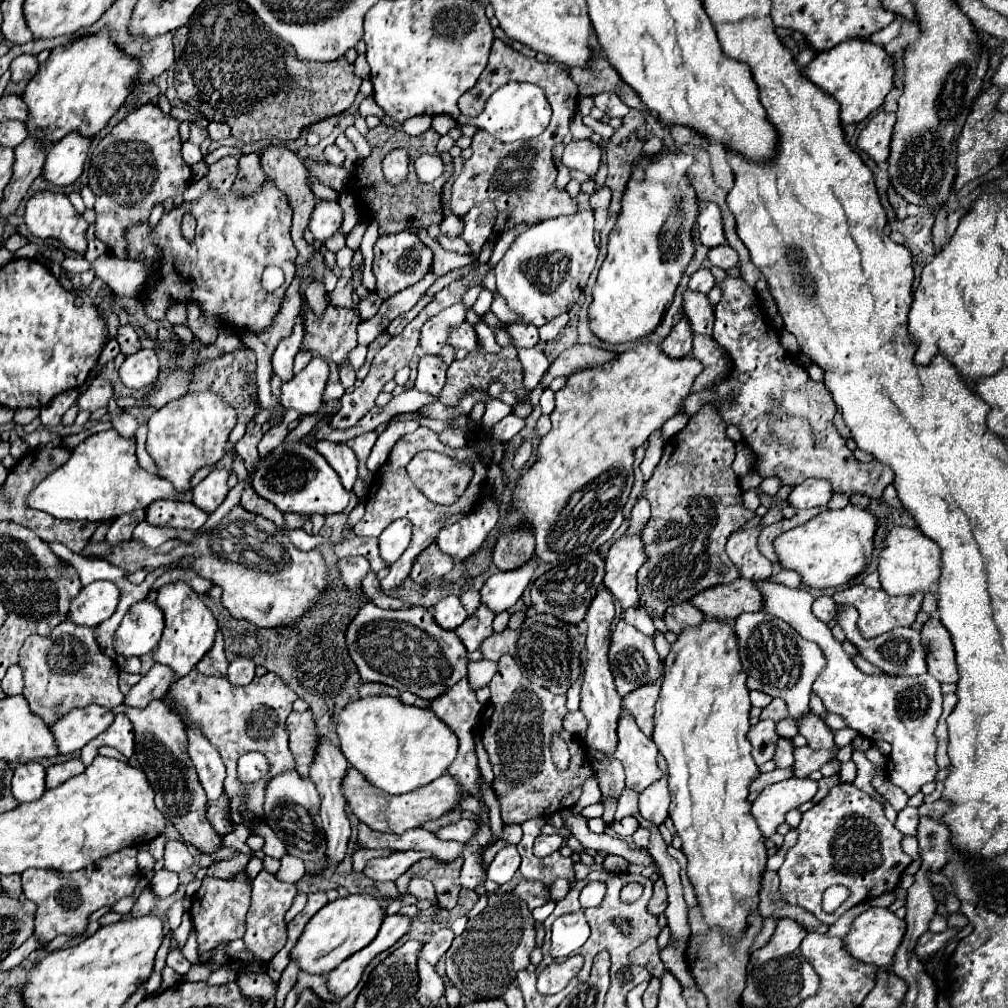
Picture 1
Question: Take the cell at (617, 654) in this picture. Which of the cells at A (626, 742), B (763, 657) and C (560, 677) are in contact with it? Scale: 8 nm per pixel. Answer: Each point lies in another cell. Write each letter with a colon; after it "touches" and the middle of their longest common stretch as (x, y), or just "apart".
A: apart
B: apart
C: apart

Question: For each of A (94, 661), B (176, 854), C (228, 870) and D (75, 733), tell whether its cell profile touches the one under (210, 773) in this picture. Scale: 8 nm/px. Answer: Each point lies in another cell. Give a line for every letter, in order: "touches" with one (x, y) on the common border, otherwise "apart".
A: apart
B: apart
C: apart
D: apart

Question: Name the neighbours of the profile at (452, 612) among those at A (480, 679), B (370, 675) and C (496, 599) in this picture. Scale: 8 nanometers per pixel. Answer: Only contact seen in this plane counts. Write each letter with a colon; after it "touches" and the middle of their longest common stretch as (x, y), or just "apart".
A: apart
B: touches (438, 624)
C: apart

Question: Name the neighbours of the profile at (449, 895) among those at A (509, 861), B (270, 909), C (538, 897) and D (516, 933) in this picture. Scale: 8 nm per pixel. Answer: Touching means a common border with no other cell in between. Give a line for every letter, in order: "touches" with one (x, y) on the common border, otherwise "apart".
A: apart
B: apart
C: apart
D: apart

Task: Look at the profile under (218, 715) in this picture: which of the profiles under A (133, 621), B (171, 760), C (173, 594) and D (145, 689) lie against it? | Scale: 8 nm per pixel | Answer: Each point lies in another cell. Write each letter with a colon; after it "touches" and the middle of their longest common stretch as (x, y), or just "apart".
A: apart
B: touches (169, 707)
C: touches (186, 674)
D: touches (168, 688)

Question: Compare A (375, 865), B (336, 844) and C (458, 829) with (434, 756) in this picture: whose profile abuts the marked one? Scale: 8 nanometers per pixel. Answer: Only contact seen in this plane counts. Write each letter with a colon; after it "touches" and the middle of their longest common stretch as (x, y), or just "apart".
A: apart
B: touches (344, 755)
C: apart

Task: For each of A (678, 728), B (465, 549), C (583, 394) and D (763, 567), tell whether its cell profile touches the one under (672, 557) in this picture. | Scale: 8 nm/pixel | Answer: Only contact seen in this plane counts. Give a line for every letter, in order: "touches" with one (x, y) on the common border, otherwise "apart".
A: apart
B: apart
C: touches (633, 482)
D: touches (728, 554)

